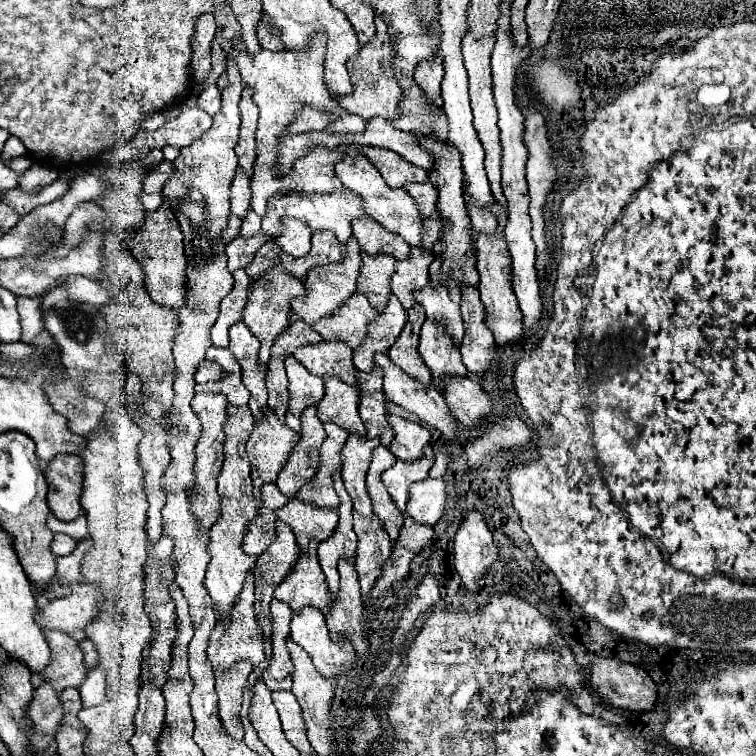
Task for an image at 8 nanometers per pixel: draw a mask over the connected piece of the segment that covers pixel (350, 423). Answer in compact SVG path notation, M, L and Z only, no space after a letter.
M324 376L324 398L318 402L318 418L322 422L334 422L348 432L366 434L366 428L358 416L358 390L342 382L340 378Z

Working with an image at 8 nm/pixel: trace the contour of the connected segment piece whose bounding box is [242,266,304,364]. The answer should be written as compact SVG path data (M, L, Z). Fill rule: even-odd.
M276 266L272 270L268 270L264 276L260 276L260 280L252 282L252 290L248 294L246 306L244 306L244 314L242 320L244 324L250 328L250 332L260 340L260 352L258 352L258 360L260 364L268 364L270 360L270 348L276 340L276 336L288 326L288 312L290 312L290 300L294 296L304 294L304 286L300 280L296 280L294 276L288 276L288 272L284 272L284 268Z

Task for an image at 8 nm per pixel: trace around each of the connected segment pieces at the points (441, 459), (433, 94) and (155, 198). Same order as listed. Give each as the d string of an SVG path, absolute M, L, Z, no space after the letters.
M436 452L436 462L434 462L434 468L430 468L430 476L442 478L446 472L446 466L448 466L448 456L444 452Z
M434 56L432 60L422 60L414 72L414 80L420 86L420 90L428 96L428 104L432 104L432 108L442 108L442 100L440 100L442 76L444 76L444 68L440 56Z
M142 192L140 201L146 211L152 212L160 207L160 204L163 202L163 196L161 193L147 194Z

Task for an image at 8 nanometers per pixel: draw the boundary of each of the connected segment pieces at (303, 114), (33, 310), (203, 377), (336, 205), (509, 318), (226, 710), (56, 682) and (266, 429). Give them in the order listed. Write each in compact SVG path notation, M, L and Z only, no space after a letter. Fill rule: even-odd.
M300 108L296 112L296 120L288 126L288 132L310 132L310 130L326 130L326 126L332 124L332 116L328 112L320 112L320 108Z
M18 298L18 312L22 320L22 342L30 344L42 330L42 318L36 298Z
M206 360L206 362L198 368L198 372L196 372L196 382L198 382L198 384L216 382L216 380L222 380L222 376L224 376L224 370L220 370L218 364Z
M342 188L340 192L328 192L328 194L280 192L280 196L272 196L272 200L268 200L268 212L262 218L262 230L270 236L280 234L282 232L280 220L284 216L292 216L292 218L306 222L312 228L312 232L330 230L330 232L334 232L334 236L338 238L340 244L346 244L350 238L350 222L354 218L366 218L366 212L362 210L360 196L356 196L352 190L346 190L346 188Z
M494 200L492 214L496 216L498 230L496 230L496 236L478 236L476 238L476 256L478 256L476 268L480 274L478 290L480 290L480 300L484 304L484 310L486 310L486 326L492 330L496 344L504 346L512 340L522 338L524 324L522 324L522 312L518 308L518 300L512 292L512 272L510 272L512 260L508 260L508 246L504 244L504 228L508 224L508 212L504 208L500 208L500 204L496 204L496 200Z
M240 662L236 668L228 672L216 672L216 694L220 698L220 720L224 730L234 740L244 740L244 728L240 722L240 704L246 688L248 674L252 672L252 664Z
M44 630L44 638L48 640L50 646L50 664L40 672L52 688L58 692L74 686L78 688L82 684L82 678L86 676L84 670L84 660L82 660L82 650L78 648L78 642L66 636L64 632L54 632L54 630Z
M268 406L264 408L264 420L256 420L254 430L246 442L246 454L252 466L254 498L260 502L260 488L266 482L274 482L280 468L286 464L290 450L300 440L298 432L292 432Z

